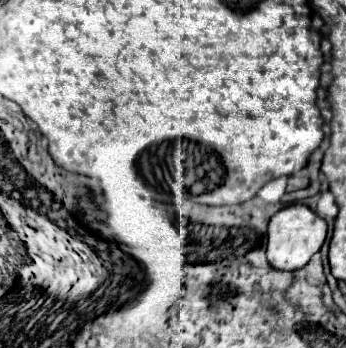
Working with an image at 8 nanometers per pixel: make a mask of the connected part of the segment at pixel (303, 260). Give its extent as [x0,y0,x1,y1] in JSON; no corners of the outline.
[268,203,326,271]

